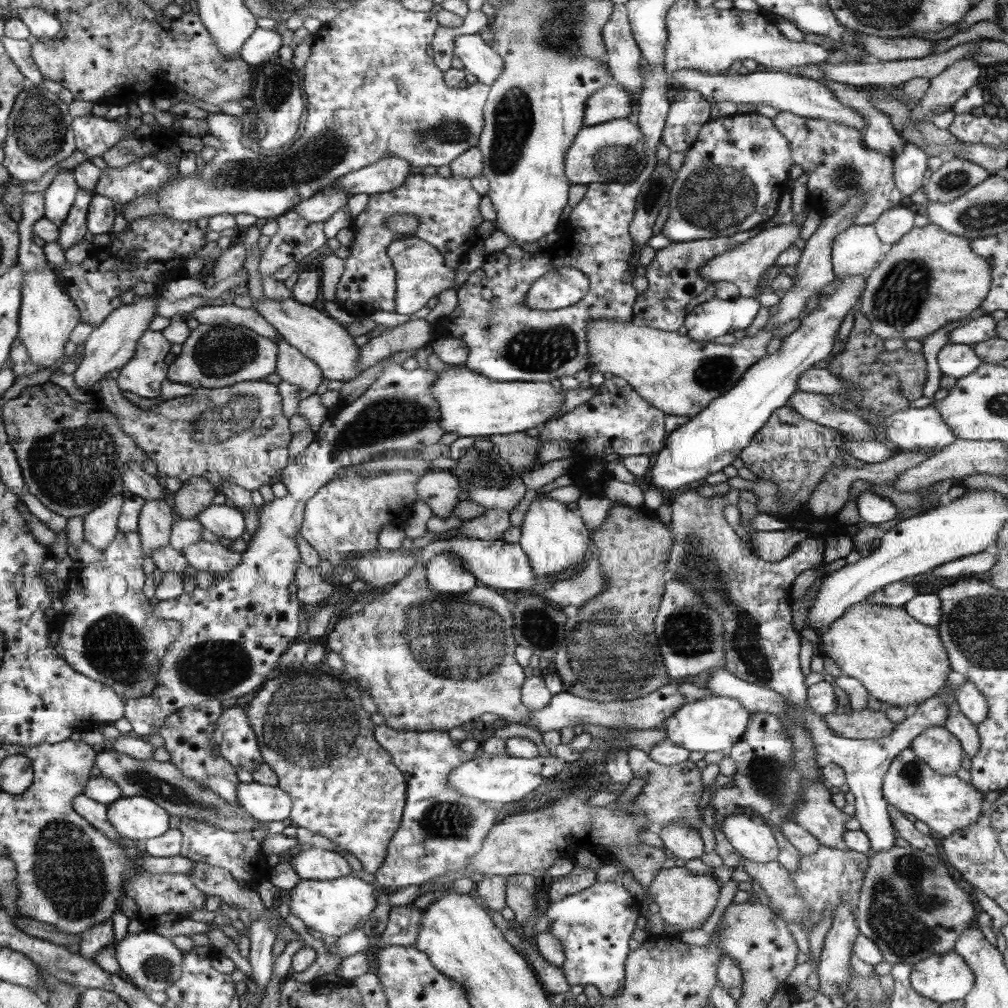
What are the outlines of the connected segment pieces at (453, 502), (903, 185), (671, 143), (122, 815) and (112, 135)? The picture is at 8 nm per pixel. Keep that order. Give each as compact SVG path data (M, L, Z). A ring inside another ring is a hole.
M429 470L418 482L422 499L439 519L453 516L454 507L461 501L462 480L448 470Z
M906 143L903 151L893 158L893 179L905 197L926 183L924 172L928 170L928 158L923 150L910 143Z
M687 90L670 104L661 134L670 152L686 152L697 139L700 128L711 118L711 103L698 91Z
M146 796L122 797L108 805L108 817L122 838L151 840L170 829L170 814Z
M93 114L73 118L73 131L77 133L77 147L89 158L102 156L120 138L129 134L126 119L112 119Z

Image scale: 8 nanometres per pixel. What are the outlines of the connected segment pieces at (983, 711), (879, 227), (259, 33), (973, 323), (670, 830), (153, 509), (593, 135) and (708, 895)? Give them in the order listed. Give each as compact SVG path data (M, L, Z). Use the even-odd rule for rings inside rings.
M970 681L959 682L955 690L955 701L959 704L959 709L972 724L978 726L988 716L989 706L987 698L982 691Z
M898 205L883 212L872 226L876 229L880 240L889 247L896 244L902 236L915 227L916 215L910 208Z
M258 27L241 46L239 55L256 68L273 59L277 60L277 52L282 45L283 38L277 30Z
M983 315L954 328L948 335L948 344L976 345L996 337L996 322L991 315Z
M670 824L659 835L669 856L686 861L701 858L710 849L696 828L684 824Z
M146 500L141 508L137 531L140 533L141 547L146 555L146 574L152 574L157 568L152 559L153 552L161 546L169 545L174 514L169 500Z
M618 119L581 128L566 156L566 174L574 184L638 180L649 163L645 132L631 119Z
M674 866L674 868L661 868L646 888L646 894L660 906L659 916L683 933L702 928L708 921L708 916L712 915L718 902L720 886L712 878L712 874L699 875L690 872L688 867Z

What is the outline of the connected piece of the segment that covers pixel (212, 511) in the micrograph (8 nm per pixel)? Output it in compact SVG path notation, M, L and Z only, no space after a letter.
M227 502L218 505L211 504L197 516L198 522L220 538L237 540L244 534L244 515L236 507Z

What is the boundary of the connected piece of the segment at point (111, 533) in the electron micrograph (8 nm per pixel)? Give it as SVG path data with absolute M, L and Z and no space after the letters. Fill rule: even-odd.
M123 492L112 496L101 507L84 515L84 540L89 542L96 550L106 548L119 531L117 522L121 513Z

